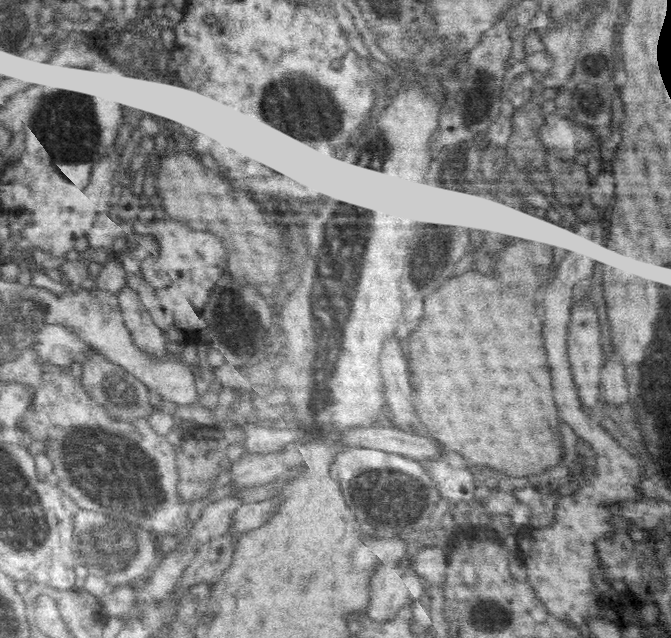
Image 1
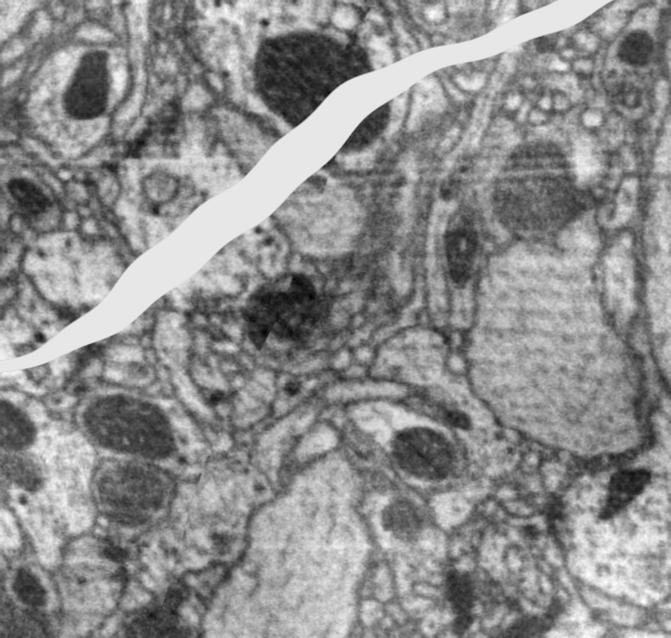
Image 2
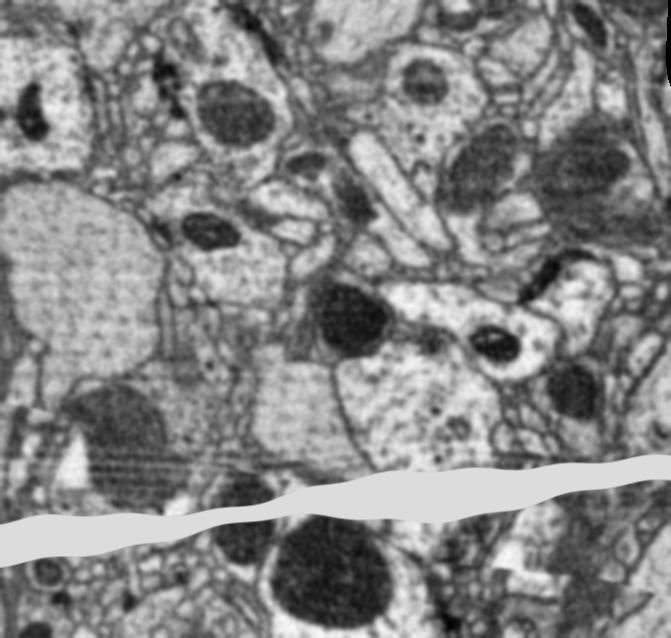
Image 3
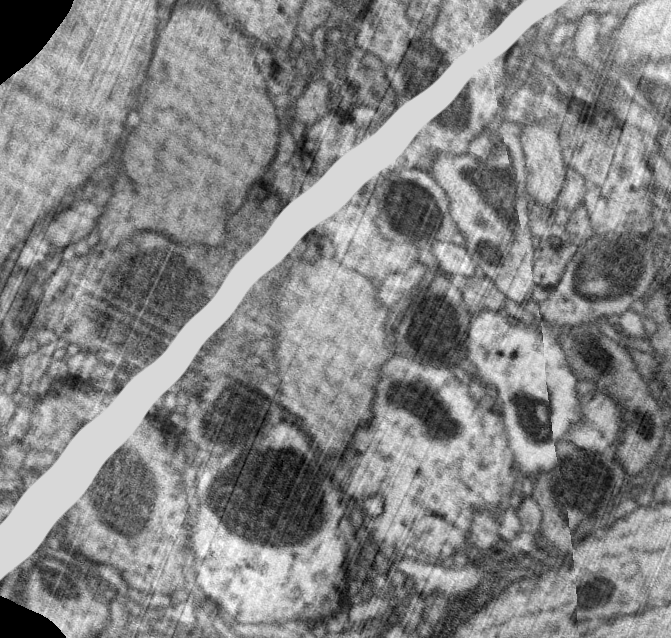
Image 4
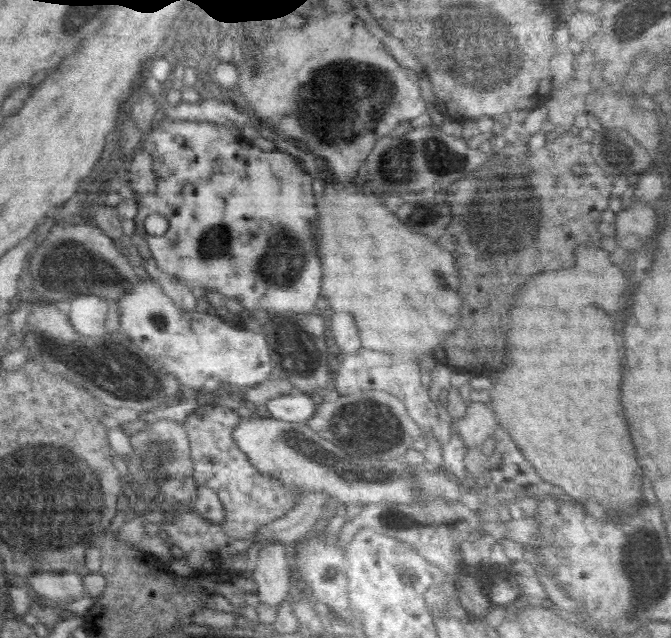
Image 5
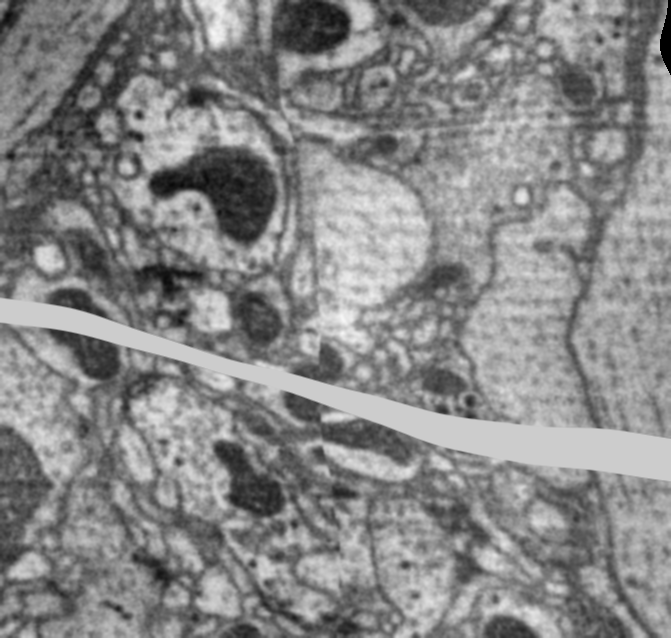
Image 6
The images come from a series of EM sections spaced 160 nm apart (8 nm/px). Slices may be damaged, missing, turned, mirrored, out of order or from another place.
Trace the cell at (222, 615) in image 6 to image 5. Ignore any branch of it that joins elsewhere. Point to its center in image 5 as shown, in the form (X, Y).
(273, 574)

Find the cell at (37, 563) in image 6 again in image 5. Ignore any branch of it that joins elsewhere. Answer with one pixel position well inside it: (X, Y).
(68, 587)

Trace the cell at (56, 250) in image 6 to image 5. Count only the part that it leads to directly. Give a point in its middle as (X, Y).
(87, 315)

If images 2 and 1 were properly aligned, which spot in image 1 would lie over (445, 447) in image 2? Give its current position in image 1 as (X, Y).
(404, 478)

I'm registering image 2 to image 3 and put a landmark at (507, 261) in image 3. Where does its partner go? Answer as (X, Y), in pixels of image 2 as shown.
(128, 379)

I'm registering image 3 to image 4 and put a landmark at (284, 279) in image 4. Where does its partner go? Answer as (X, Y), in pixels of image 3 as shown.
(190, 352)

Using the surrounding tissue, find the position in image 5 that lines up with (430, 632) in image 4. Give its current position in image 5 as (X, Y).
(121, 78)

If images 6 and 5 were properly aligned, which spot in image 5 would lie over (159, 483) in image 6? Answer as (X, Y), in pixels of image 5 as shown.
(216, 504)

